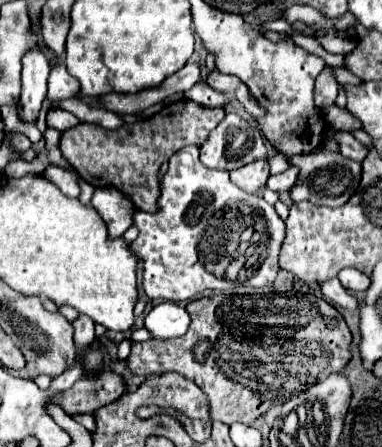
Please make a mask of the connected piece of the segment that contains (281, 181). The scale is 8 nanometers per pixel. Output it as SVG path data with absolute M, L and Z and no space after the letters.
M288 167L280 175L270 175L266 189L272 189L276 193L282 193L282 191L288 191L296 183L296 179L298 179L298 169L296 167Z

